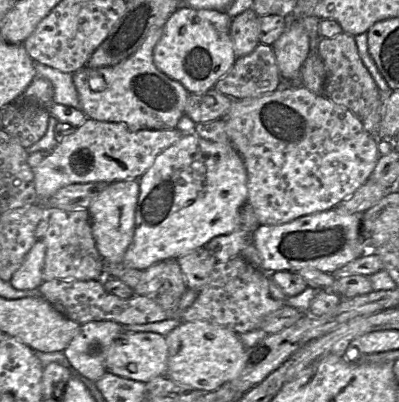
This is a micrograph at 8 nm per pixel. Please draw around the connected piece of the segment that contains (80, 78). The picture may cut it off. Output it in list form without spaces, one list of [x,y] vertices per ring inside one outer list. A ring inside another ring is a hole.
[[[163,28],[151,31],[138,50],[126,60],[111,67],[88,68],[72,73],[80,109],[87,118],[122,123],[129,130],[173,129],[184,115],[189,96],[179,82],[162,73],[154,64],[153,52]]]

